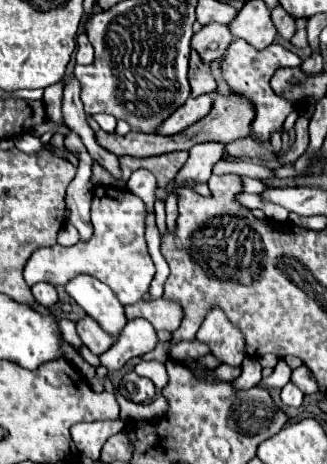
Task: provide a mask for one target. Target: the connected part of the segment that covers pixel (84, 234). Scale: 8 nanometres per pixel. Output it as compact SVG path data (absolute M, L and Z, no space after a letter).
M71 131L65 137L65 147L79 153L77 175L67 187L67 197L65 197L67 211L65 211L65 215L67 215L67 223L71 223L79 231L81 241L87 241L93 233L93 227L89 221L89 205L93 199L93 183L89 179L91 179L93 159L87 155L85 145L81 143L81 139L75 131Z

